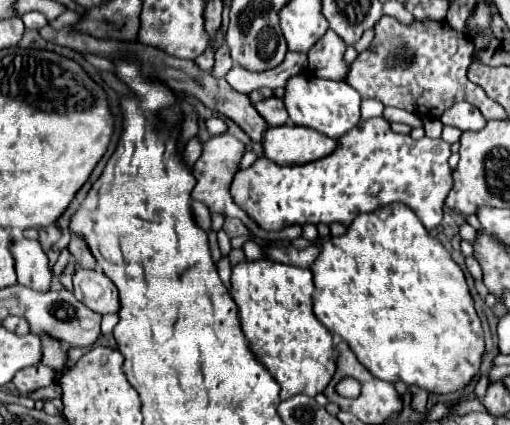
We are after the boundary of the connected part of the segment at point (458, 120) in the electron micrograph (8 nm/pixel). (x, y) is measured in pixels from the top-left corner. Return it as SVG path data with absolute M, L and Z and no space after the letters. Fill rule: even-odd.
M455 103L441 115L441 123L457 127L461 131L479 131L479 129L485 127L487 121L485 121L485 117L479 113L479 109L475 105Z

